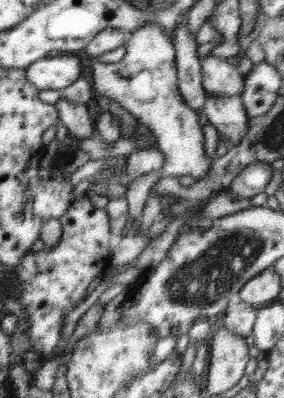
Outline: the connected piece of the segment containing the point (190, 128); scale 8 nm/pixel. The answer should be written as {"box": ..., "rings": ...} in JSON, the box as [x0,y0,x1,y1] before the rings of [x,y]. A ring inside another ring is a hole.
{"box":[92,24,214,226],"rings":[[[147,24],[131,34],[127,50],[128,52],[125,54],[125,57],[116,63],[105,63],[101,59],[93,58],[92,77],[95,92],[101,94],[103,98],[119,102],[119,106],[123,106],[125,110],[128,110],[138,119],[138,124],[141,124],[146,130],[151,130],[151,134],[157,140],[157,149],[165,156],[165,163],[163,163],[163,166],[158,171],[141,175],[128,185],[126,200],[128,202],[129,220],[133,226],[141,217],[145,200],[147,200],[151,190],[158,184],[161,178],[191,176],[191,178],[195,179],[195,183],[197,183],[198,180],[203,180],[209,174],[214,161],[205,155],[202,111],[191,109],[191,107],[185,105],[185,99],[181,95],[181,91],[179,91],[177,63],[175,62],[176,51],[173,44],[169,41],[167,32],[161,30],[155,24]]]}

